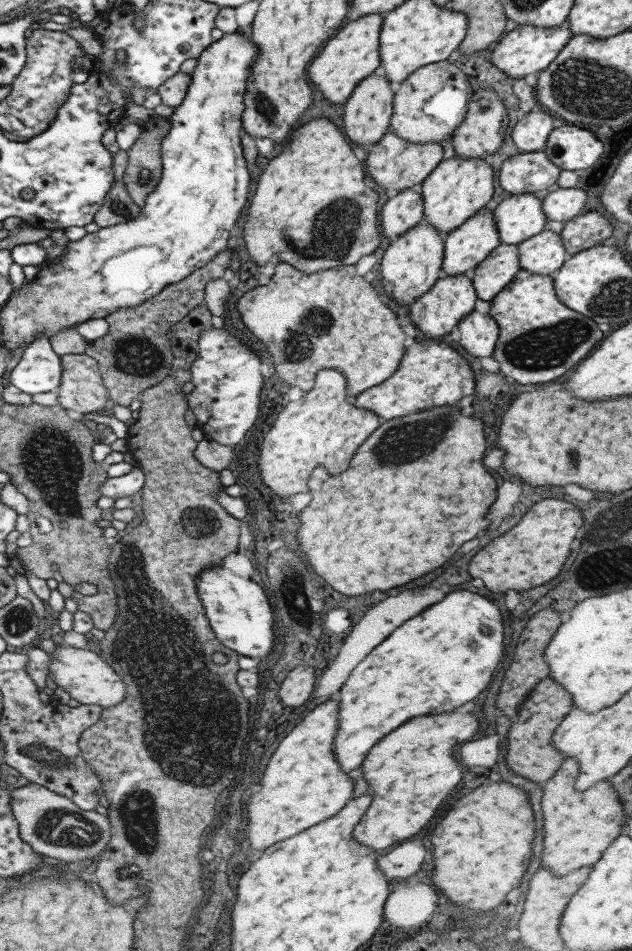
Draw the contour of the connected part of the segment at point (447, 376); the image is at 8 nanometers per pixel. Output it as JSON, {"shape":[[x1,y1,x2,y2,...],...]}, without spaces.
{"shape":[[426,339,410,345,404,350,404,353,395,372,377,386,372,386,370,389,364,390,356,395,354,398,354,406,374,412,382,422,391,420,391,418,407,416,407,414,419,412,426,408,455,404,459,398,472,394,475,384,474,373,467,361,461,358,459,353,452,347,449,347,449,345,434,339]]}

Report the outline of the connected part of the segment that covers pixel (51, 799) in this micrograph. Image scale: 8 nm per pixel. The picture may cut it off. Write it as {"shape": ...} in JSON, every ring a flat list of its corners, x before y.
{"shape":[[35,783,10,790,9,808,18,824,19,838,28,844,33,853,64,860,69,866,87,863,103,854,110,839,109,823,105,815,94,810,79,810,64,796,55,794]]}

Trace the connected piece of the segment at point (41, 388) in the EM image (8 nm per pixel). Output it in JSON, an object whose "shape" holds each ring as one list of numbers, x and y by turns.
{"shape":[[38,334,23,349,17,366,9,372,9,384,25,394,53,392,60,381,60,358,50,347,50,339]]}

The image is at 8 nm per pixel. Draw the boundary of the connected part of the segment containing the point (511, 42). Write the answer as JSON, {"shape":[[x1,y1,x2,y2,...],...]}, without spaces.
{"shape":[[529,25,509,26,508,30,496,41,490,52,490,63,496,66,500,72,504,72,509,78,523,78,528,74,534,74,543,70,557,56,557,53,565,46,571,31,565,25,543,29]]}

